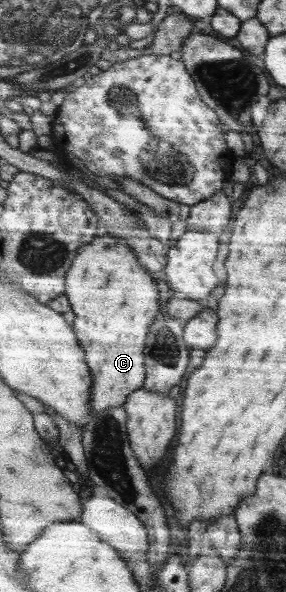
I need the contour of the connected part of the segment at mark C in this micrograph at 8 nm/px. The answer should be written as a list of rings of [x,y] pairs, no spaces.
[[[103,235],[97,237],[93,245],[81,247],[81,257],[77,257],[73,273],[69,273],[69,289],[65,289],[64,295],[75,314],[72,327],[76,337],[81,337],[80,345],[84,348],[85,361],[93,375],[93,394],[89,396],[89,403],[95,414],[123,405],[129,394],[141,388],[147,379],[144,349],[147,347],[149,328],[159,315],[159,295],[153,279],[147,275],[145,267],[135,255],[133,249],[119,237],[113,241],[111,235]]]

